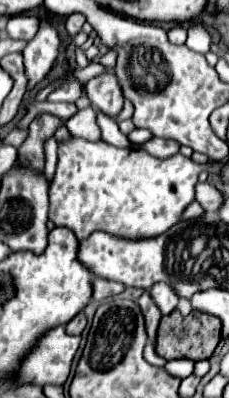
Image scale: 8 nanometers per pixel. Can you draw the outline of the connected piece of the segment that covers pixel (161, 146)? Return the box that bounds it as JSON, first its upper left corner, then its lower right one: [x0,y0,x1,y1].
[142,137,180,159]

